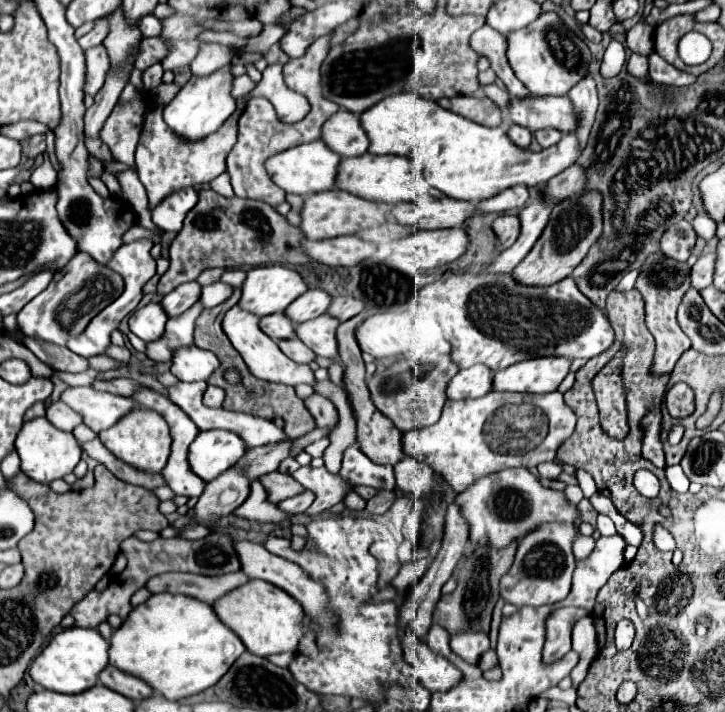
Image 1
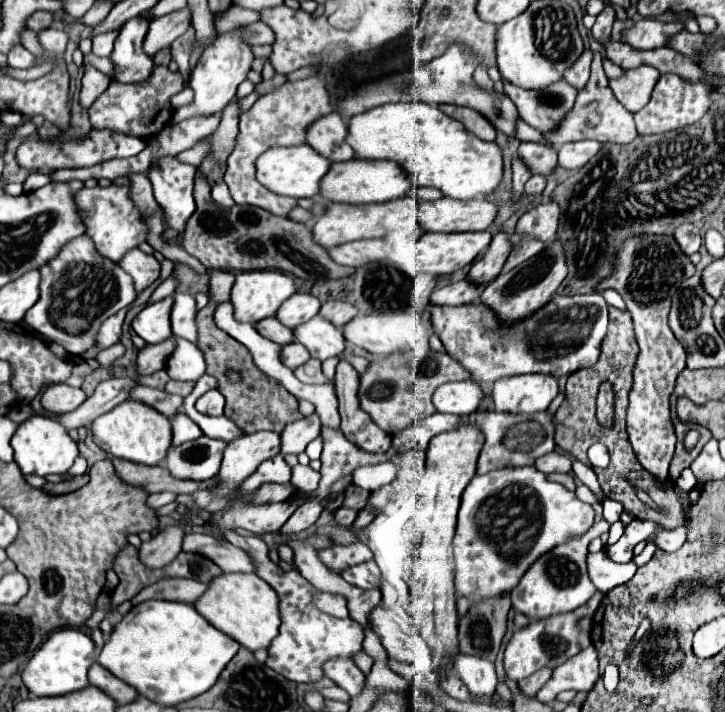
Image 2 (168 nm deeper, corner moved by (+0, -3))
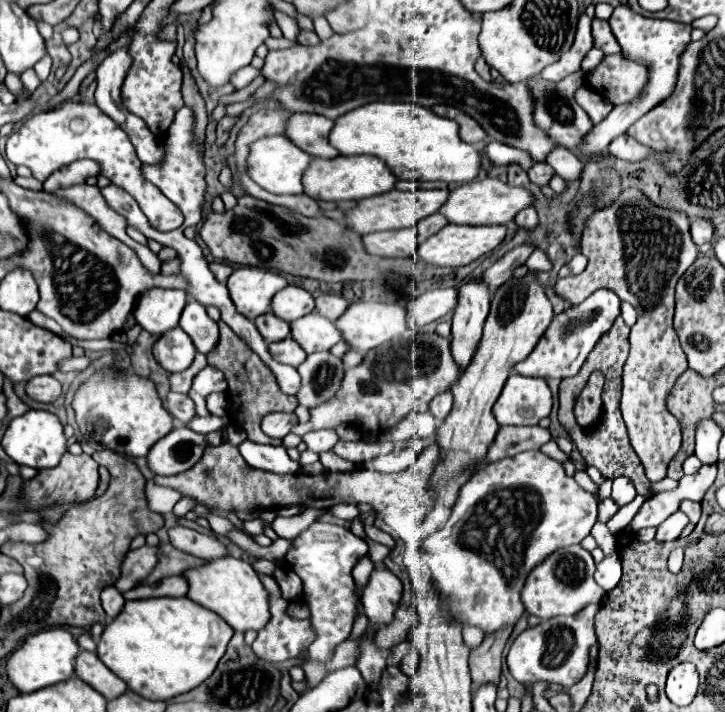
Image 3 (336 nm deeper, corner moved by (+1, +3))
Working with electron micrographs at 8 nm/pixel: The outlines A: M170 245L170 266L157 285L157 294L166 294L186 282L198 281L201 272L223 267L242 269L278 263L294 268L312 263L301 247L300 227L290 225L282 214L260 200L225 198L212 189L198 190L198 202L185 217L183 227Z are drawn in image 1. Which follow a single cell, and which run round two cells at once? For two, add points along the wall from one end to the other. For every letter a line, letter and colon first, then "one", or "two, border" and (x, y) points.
A: one

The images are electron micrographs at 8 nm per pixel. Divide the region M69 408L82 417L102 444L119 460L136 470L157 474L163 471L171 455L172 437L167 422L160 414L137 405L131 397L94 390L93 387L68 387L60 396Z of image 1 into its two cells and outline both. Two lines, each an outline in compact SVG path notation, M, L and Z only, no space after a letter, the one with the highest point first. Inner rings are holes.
M68 387L60 396L69 408L82 417L94 434L99 434L109 427L117 425L121 418L128 417L133 410L140 409L131 397L118 396L94 390L93 387Z
M143 407L133 410L128 417L121 418L117 425L101 431L98 438L110 452L128 466L154 475L163 471L171 455L172 437L167 422L157 412Z

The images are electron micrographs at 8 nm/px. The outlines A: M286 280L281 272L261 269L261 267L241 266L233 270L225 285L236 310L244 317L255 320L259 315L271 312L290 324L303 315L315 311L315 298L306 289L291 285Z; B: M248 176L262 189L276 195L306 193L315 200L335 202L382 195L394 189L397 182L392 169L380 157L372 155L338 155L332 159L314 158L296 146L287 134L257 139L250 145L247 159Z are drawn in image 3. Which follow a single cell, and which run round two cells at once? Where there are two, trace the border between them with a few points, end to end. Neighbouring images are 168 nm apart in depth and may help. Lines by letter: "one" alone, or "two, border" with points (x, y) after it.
A: two, border (288, 284), (271, 299), (271, 311)
B: two, border (314, 158), (302, 175), (301, 185), (304, 192)

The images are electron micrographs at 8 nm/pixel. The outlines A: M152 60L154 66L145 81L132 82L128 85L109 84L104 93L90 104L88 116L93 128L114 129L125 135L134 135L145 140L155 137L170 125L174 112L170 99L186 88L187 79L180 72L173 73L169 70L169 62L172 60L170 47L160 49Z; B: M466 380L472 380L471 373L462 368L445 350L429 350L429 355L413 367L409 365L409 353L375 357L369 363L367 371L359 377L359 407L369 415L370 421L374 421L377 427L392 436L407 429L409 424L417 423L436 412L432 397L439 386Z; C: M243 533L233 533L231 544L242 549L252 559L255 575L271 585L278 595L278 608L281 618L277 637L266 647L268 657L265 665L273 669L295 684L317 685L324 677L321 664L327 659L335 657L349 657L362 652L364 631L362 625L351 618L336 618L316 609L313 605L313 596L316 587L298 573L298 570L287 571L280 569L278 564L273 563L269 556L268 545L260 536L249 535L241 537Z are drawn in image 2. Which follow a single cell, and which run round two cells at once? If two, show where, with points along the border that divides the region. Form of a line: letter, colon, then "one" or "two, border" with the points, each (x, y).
A: one
B: one
C: one

